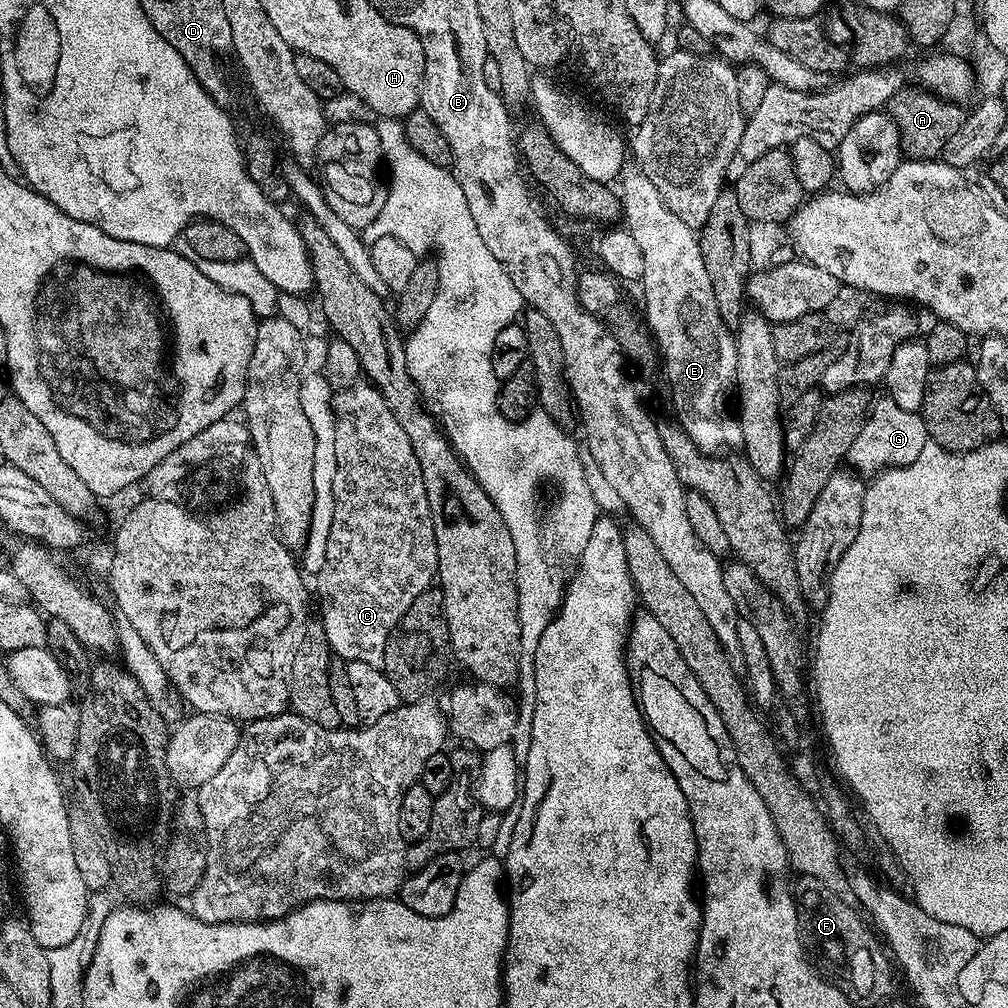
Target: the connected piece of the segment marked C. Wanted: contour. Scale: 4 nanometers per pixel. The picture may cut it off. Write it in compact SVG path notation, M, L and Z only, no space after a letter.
M339 338L329 339L324 373L332 395L336 469L334 470L334 482L330 486L332 521L328 524L328 541L324 544L324 561L321 562L320 573L316 576L316 592L320 595L318 620L324 626L328 647L341 661L357 660L380 666L384 662L386 642L392 637L400 620L410 611L410 602L414 602L414 598L418 598L418 594L422 594L427 588L433 587L434 581L437 579L438 550L434 538L430 502L426 498L426 486L422 482L422 470L418 466L418 458L414 458L414 446L410 446L410 438L406 438L406 430L402 430L398 418L394 418L390 406L386 406L386 398L382 398L379 390L368 381L368 375L362 370L362 362L358 362L358 354L354 354L354 350L350 350L350 346L346 346L346 342L342 342Z

